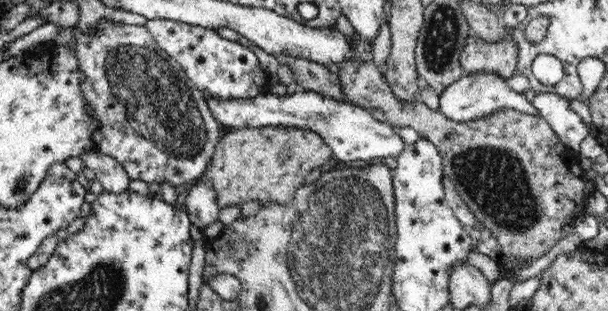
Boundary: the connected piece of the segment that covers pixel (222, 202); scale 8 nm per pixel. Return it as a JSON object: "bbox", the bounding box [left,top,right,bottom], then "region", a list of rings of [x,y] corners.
{"bbox":[198,127,333,208],"region":[[[290,127],[231,129],[225,131],[219,140],[213,152],[211,163],[198,179],[198,182],[210,182],[212,184],[220,208],[241,206],[250,200],[259,200],[262,205],[266,202],[285,205],[298,197],[297,188],[306,184],[306,176],[310,174],[310,171],[322,165],[328,165],[331,158],[333,158],[333,150],[316,132]]]}

